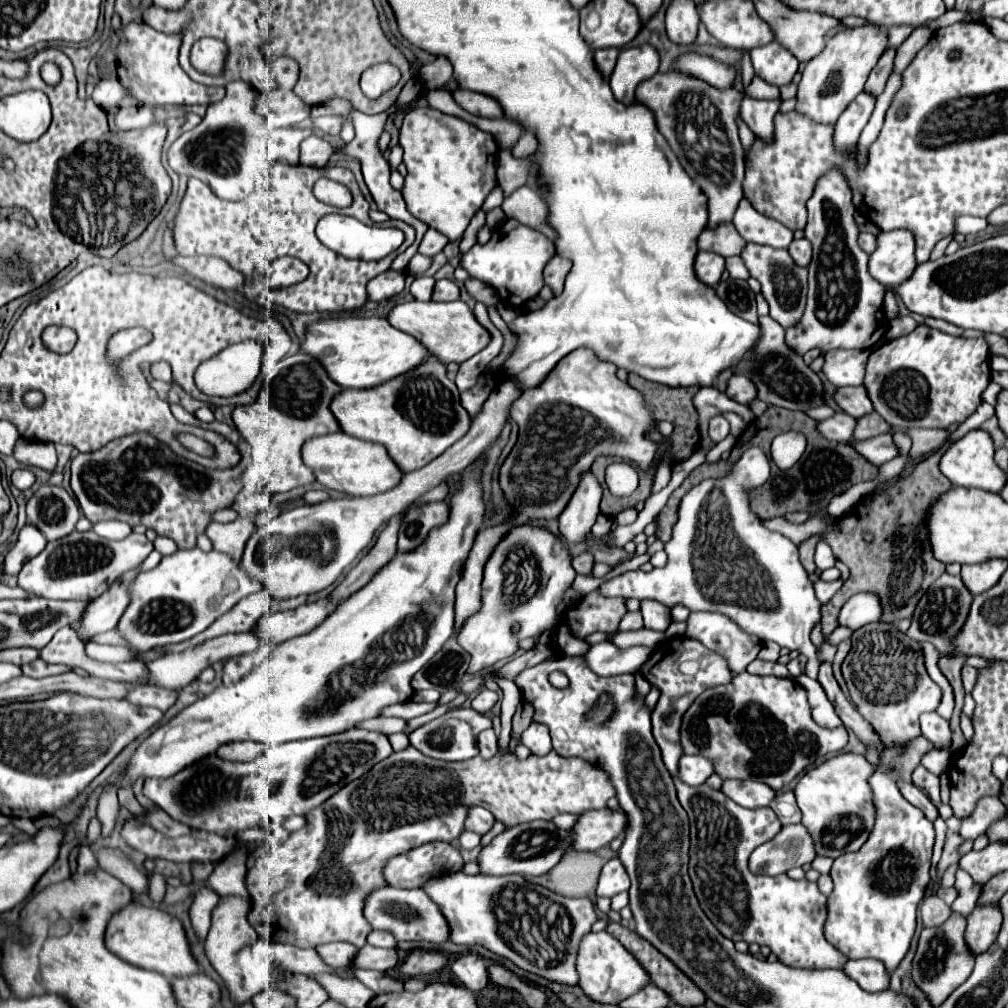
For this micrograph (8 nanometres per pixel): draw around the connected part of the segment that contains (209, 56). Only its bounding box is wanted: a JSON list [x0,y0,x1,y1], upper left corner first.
[192,38,226,74]

